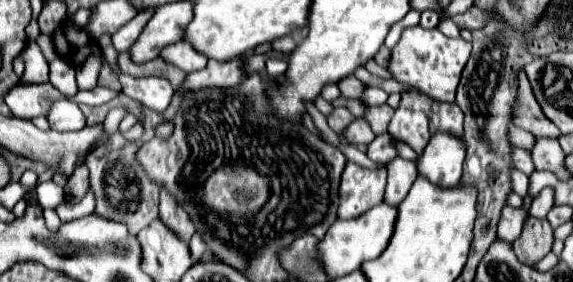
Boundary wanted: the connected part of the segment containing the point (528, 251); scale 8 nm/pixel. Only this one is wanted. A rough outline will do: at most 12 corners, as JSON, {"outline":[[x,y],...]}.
{"outline":[[529,216],[513,250],[535,266],[551,252],[553,228]]}

